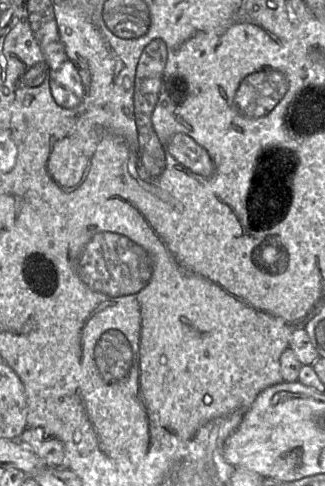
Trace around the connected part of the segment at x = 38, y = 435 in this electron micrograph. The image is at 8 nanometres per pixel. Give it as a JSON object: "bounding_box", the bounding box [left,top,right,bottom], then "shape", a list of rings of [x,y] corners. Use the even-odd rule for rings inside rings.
{"bounding_box":[18,427,63,466],"shape":[[[42,427],[26,428],[18,440],[29,447],[46,466],[63,466],[63,443]]]}

